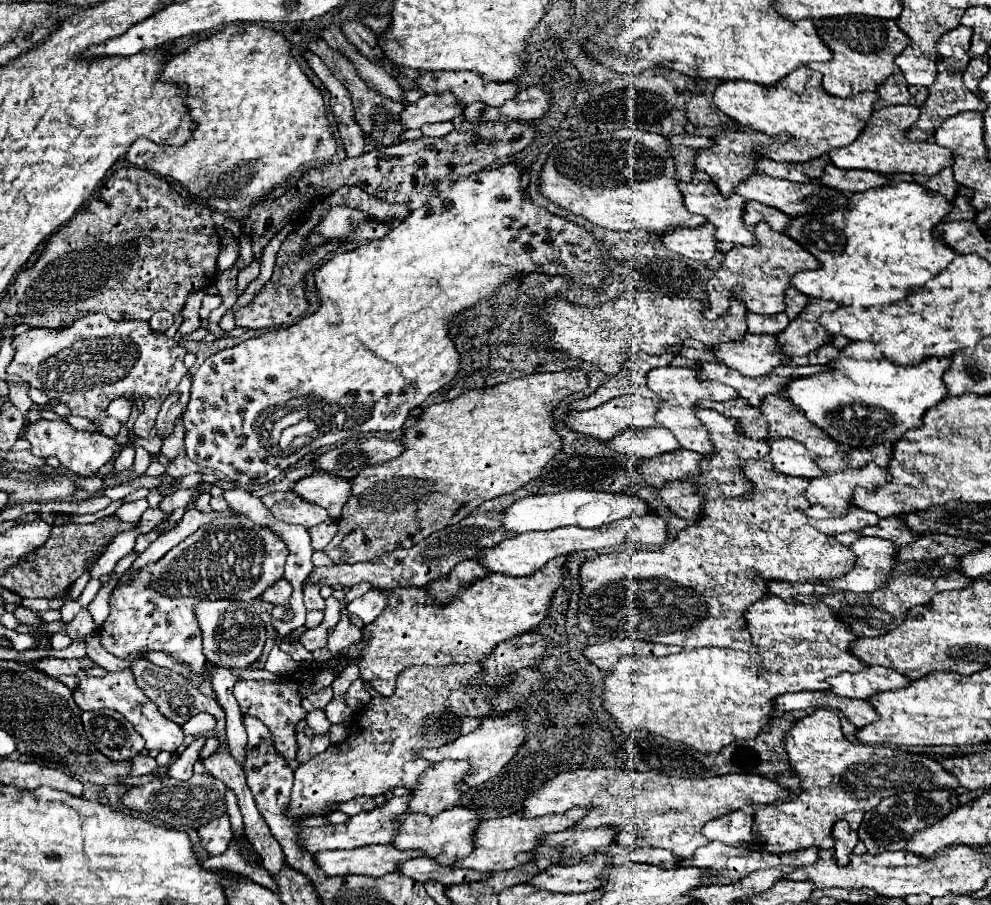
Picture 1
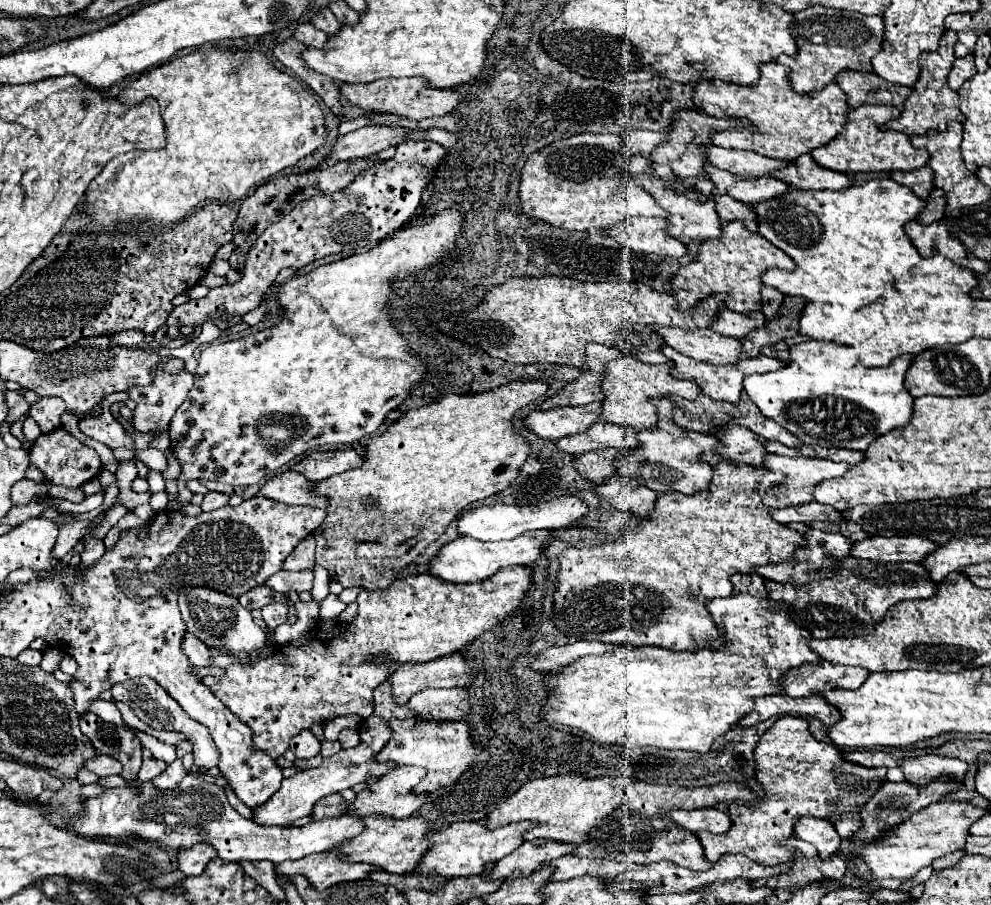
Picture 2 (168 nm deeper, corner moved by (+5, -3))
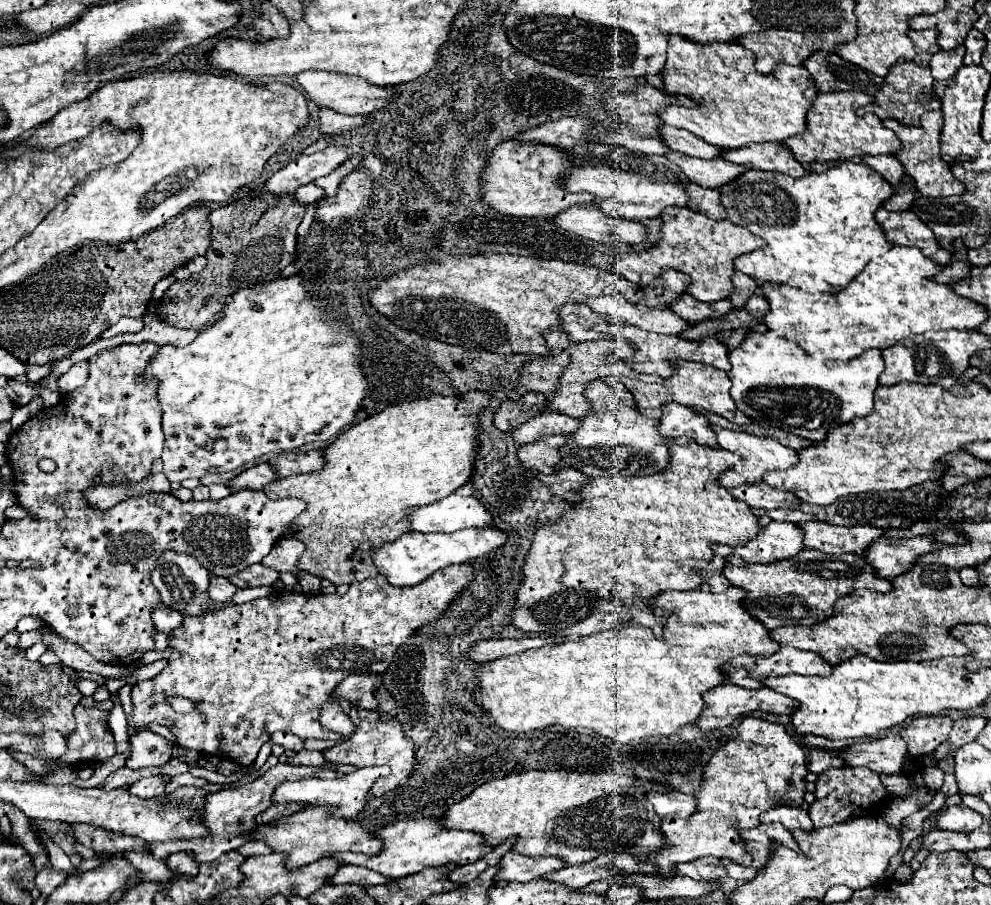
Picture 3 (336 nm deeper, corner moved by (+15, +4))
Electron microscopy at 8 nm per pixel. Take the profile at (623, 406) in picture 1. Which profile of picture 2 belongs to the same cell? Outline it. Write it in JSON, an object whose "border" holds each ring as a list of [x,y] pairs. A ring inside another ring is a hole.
{"border":[[[600,402],[584,406],[558,406],[546,412],[530,412],[524,418],[524,426],[540,438],[558,440],[578,432],[586,432],[594,422],[598,422]]]}

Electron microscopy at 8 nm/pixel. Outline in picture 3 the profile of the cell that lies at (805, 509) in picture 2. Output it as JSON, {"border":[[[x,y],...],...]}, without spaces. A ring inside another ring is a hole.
{"border":[[[760,483],[760,485],[740,485],[740,487],[728,489],[728,491],[732,491],[732,495],[740,497],[742,501],[746,501],[754,509],[772,511],[772,509],[786,509],[786,507],[792,507],[794,503],[796,505],[800,503],[800,499],[794,493],[772,489],[766,483]]]}

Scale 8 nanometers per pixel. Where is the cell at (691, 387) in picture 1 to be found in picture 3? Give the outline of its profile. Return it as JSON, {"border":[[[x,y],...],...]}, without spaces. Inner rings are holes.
{"border":[[[600,339],[600,341],[588,341],[588,343],[584,341],[578,347],[572,347],[572,361],[560,379],[560,387],[552,397],[548,397],[550,409],[560,411],[570,417],[586,417],[588,413],[592,413],[592,403],[584,393],[588,383],[602,379],[610,373],[636,377],[636,373],[626,367],[626,361],[632,359],[634,355],[636,355],[636,351],[632,349],[632,345],[626,345],[624,341],[616,341],[616,339]]]}

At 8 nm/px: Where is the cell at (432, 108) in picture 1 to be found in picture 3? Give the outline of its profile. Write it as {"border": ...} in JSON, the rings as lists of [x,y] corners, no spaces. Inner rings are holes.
{"border":[[[328,145],[322,151],[316,151],[312,155],[300,155],[296,161],[288,163],[280,171],[276,171],[262,187],[260,193],[294,193],[300,185],[312,183],[318,177],[324,177],[332,173],[338,165],[342,165],[348,159],[348,147]]]}

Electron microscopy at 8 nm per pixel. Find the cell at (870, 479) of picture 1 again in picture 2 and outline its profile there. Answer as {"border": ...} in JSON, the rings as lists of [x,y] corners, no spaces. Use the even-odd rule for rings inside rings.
{"border":[[[766,454],[766,468],[772,472],[780,472],[784,478],[778,486],[770,488],[770,492],[766,492],[762,496],[762,502],[768,508],[784,508],[784,506],[794,506],[794,504],[804,504],[804,502],[812,502],[812,488],[814,484],[826,480],[826,478],[840,478],[842,474],[846,474],[848,464],[840,462],[832,462],[832,460],[820,460],[820,458],[790,458],[790,456],[778,456],[778,454]]]}

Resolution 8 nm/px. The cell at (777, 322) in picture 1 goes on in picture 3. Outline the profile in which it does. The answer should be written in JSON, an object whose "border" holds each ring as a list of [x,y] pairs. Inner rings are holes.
{"border":[[[684,295],[684,297],[680,297],[680,301],[676,301],[676,305],[672,305],[672,311],[678,313],[680,317],[684,317],[688,323],[696,325],[706,319],[728,315],[730,311],[734,311],[734,305],[730,299],[716,301],[716,303],[702,303],[698,299],[694,299],[692,295]]]}

